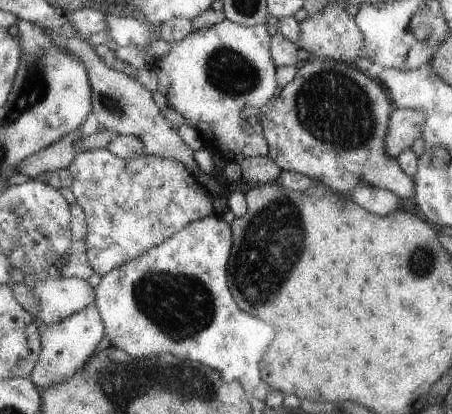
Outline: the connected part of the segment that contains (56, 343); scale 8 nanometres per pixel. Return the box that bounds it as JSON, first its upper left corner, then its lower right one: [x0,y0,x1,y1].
[28,304,103,392]

